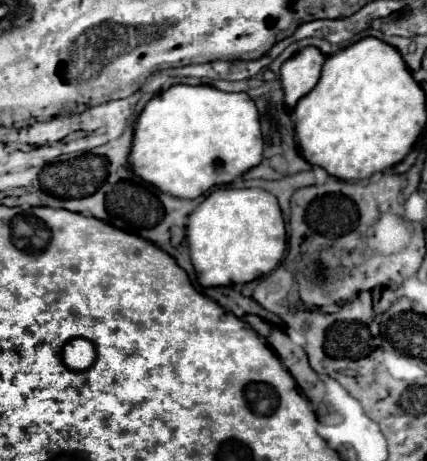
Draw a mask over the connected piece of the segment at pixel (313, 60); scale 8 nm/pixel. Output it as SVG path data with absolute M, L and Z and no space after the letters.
M309 46L281 66L281 84L285 92L285 104L289 108L295 108L295 104L313 90L319 80L323 62L325 56L317 48Z

